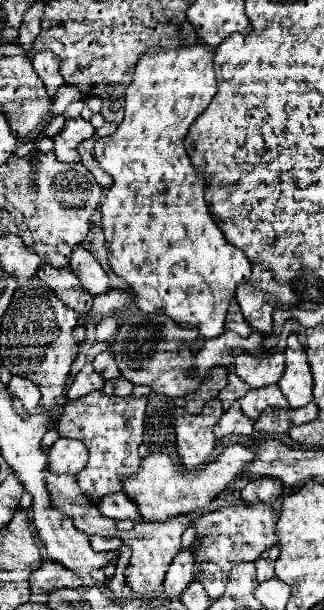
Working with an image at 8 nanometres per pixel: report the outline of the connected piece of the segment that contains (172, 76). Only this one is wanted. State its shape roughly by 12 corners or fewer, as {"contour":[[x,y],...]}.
{"contour":[[201,41],[143,53],[95,141],[109,265],[143,313],[223,333],[251,277],[183,147]]}

